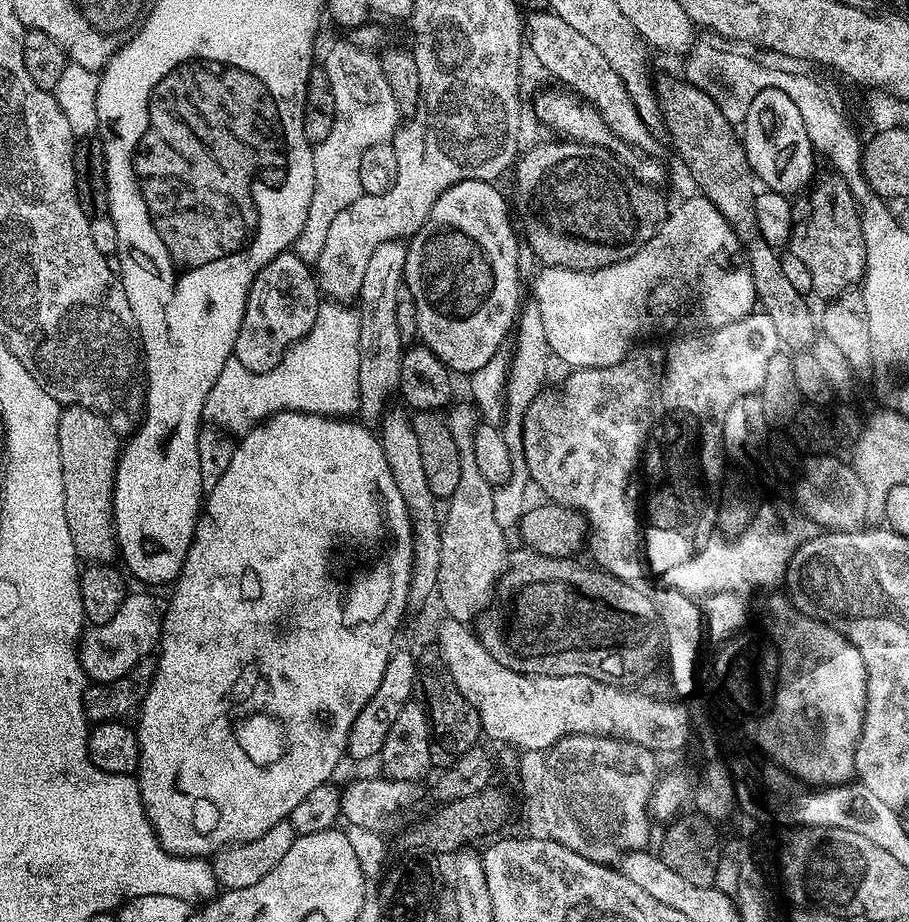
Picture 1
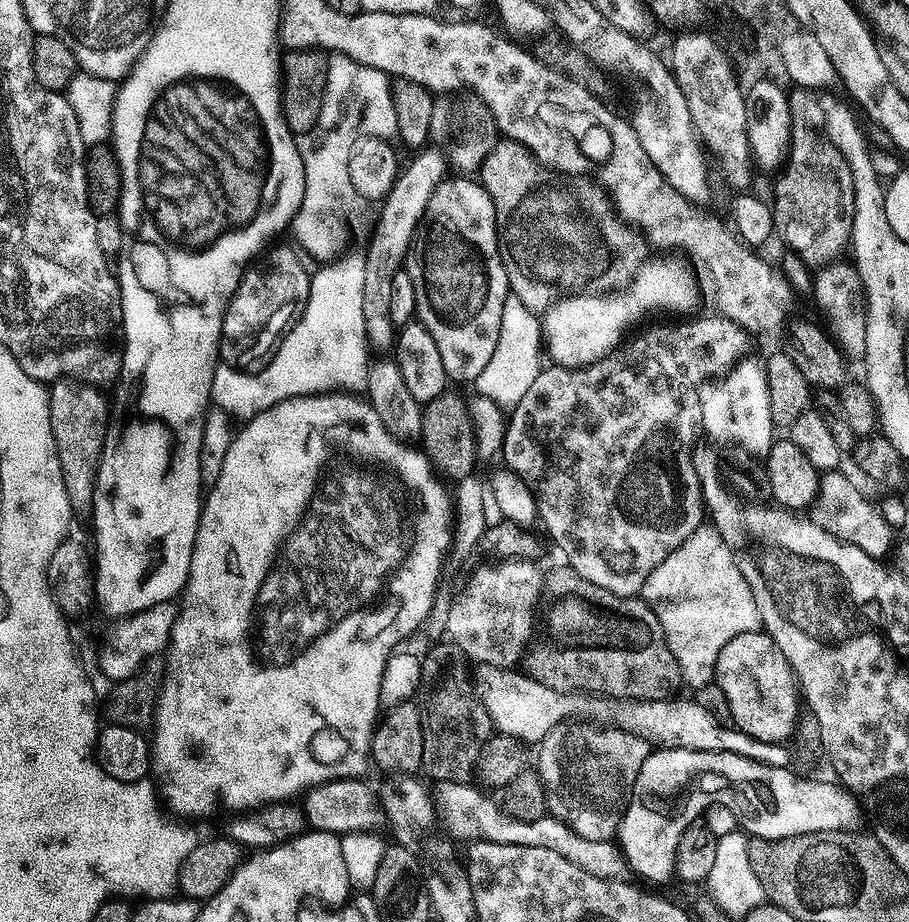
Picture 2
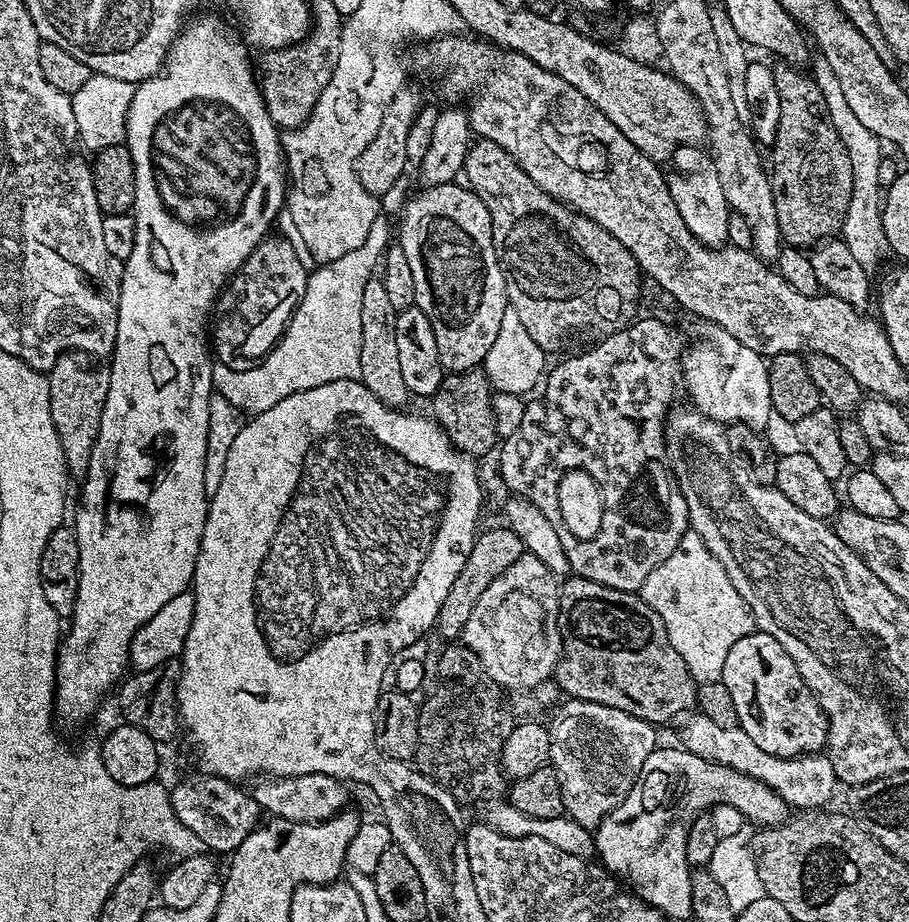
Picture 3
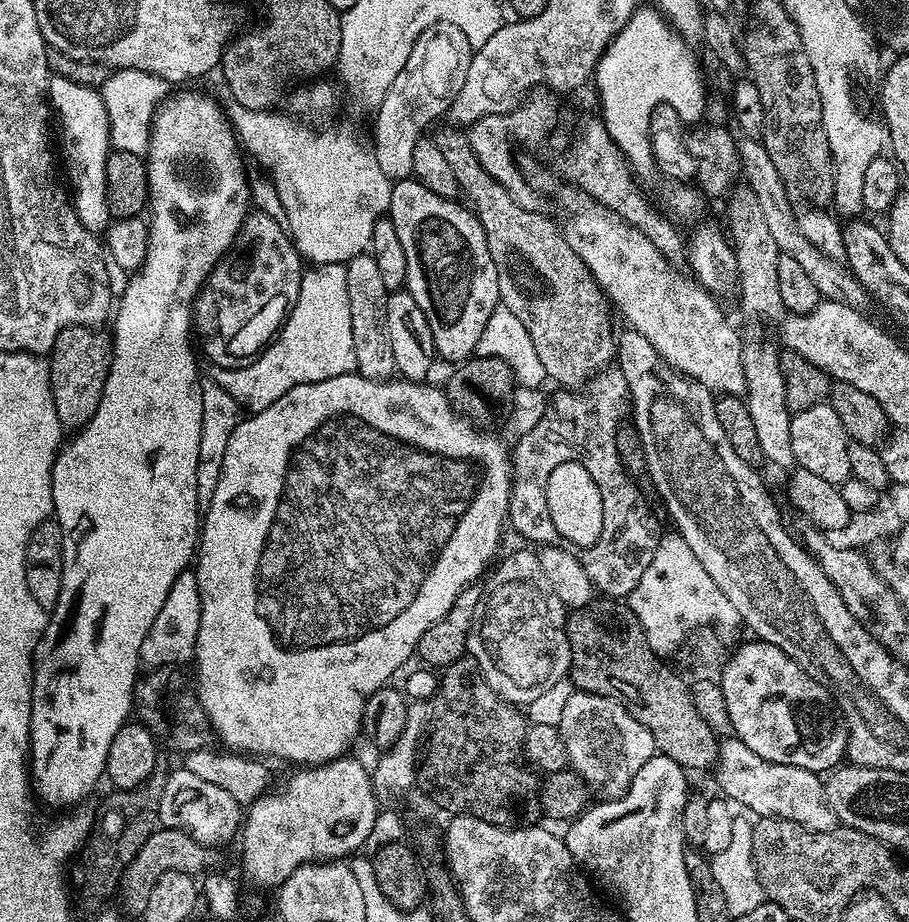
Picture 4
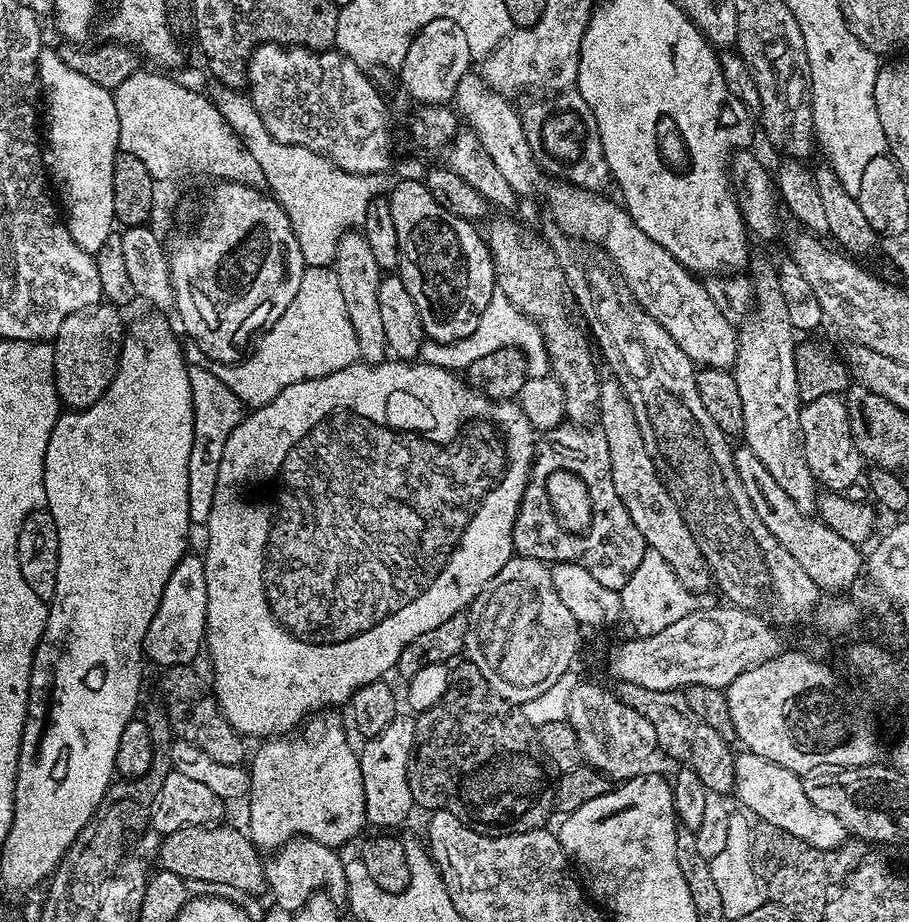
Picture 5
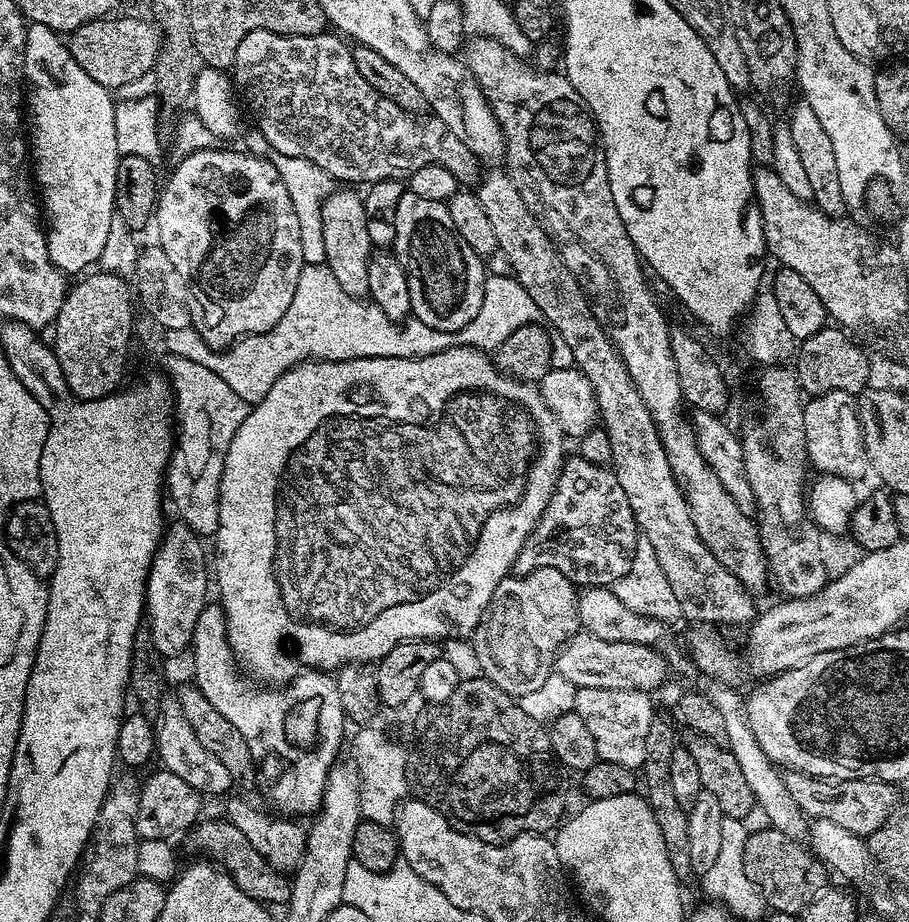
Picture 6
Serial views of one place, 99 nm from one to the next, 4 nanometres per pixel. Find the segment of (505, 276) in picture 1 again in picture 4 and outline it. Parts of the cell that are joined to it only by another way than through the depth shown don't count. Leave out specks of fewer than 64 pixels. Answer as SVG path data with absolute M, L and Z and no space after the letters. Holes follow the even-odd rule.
M416 179L398 180L393 183L387 215L398 230L402 251L406 254L406 290L418 302L426 322L430 322L430 334L434 338L436 355L441 361L463 362L473 355L482 332L501 303L498 288L498 271L487 249L483 226L471 207L463 208L456 200L447 200L422 186Z

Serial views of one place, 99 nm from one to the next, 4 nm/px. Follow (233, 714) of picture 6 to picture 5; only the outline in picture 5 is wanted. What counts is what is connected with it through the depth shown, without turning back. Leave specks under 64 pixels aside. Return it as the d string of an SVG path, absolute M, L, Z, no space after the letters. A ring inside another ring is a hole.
M324 720L311 721L313 732L312 740L303 740L302 737L293 735L291 738L268 738L263 741L264 744L256 752L256 757L250 763L250 775L252 777L252 785L248 787L248 795L246 797L246 805L248 804L248 828L246 827L246 835L257 849L265 850L279 850L288 843L294 836L307 836L309 840L317 840L322 842L328 848L339 849L340 844L344 844L347 840L352 840L360 831L366 827L367 808L366 808L366 794L363 792L363 778L362 770L360 769L360 761L357 753L348 745L348 736L336 724L327 724Z

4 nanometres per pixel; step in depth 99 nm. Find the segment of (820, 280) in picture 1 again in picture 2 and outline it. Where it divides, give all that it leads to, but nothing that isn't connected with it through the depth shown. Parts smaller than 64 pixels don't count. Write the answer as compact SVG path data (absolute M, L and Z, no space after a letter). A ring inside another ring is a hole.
M793 87L788 92L792 118L792 143L776 180L776 197L770 200L778 236L797 252L808 267L819 270L837 263L849 251L854 218L854 178L842 150L830 142L824 130L820 96L806 88Z

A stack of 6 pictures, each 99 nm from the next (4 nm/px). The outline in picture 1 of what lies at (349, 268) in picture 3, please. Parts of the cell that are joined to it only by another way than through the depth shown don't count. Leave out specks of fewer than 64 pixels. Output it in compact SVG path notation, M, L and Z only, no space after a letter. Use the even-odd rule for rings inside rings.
M344 302L321 303L312 329L289 348L274 370L251 372L235 358L228 360L206 398L204 420L229 434L243 434L280 412L351 417L360 406L359 329L360 314L355 307Z

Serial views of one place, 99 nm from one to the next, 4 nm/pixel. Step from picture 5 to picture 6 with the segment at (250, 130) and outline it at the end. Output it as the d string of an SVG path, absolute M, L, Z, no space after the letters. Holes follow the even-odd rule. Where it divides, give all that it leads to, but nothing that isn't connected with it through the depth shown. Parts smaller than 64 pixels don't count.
M259 130L245 131L243 133L247 151L254 156L270 157L278 178L282 178L282 186L286 186L286 194L290 194L290 202L294 202L294 214L298 214L298 226L302 230L302 258L305 265L324 264L326 246L322 243L322 206L329 192L333 191L334 181L331 176L323 172L312 161L298 158L284 157L273 152L266 138Z

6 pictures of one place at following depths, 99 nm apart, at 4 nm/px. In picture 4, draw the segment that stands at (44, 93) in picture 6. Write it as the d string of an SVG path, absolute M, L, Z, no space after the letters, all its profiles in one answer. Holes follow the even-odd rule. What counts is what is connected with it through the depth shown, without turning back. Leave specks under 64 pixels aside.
M53 75L48 81L48 98L53 113L60 115L60 132L64 135L64 156L68 159L68 180L70 185L70 199L78 214L78 222L86 226L86 230L93 234L100 234L108 228L110 217L106 202L106 158L110 151L108 139L108 115L106 106L102 102L99 91L87 88L78 82L70 82L68 78Z

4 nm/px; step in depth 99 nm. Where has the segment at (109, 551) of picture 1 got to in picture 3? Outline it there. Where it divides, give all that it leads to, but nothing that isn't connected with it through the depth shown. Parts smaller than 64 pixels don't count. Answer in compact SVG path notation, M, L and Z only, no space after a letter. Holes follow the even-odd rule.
M65 354L56 359L52 371L47 373L50 414L54 418L54 430L58 430L58 442L62 442L62 454L69 477L72 478L84 477L90 466L90 454L98 438L106 394L110 390L109 369L91 368L87 363L91 364L79 355Z

